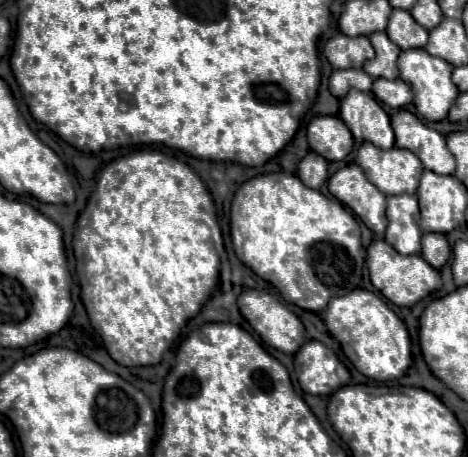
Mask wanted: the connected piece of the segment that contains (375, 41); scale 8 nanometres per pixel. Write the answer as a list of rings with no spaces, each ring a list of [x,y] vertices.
[[[376,31],[374,35],[370,35],[370,43],[376,51],[376,57],[372,61],[364,63],[364,71],[368,75],[376,77],[384,77],[384,79],[398,79],[398,55],[400,55],[400,47],[396,43],[392,43],[388,39],[388,35],[384,31]]]

